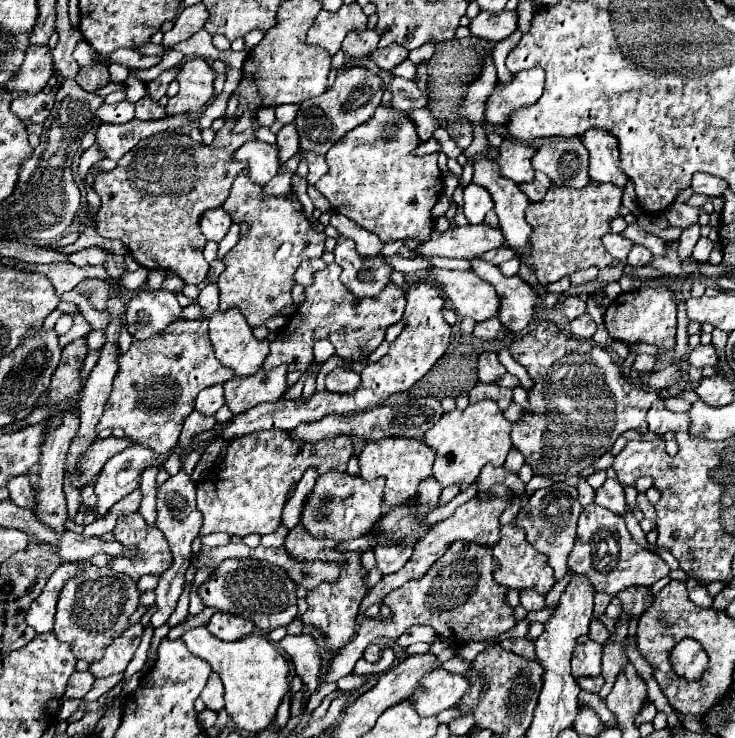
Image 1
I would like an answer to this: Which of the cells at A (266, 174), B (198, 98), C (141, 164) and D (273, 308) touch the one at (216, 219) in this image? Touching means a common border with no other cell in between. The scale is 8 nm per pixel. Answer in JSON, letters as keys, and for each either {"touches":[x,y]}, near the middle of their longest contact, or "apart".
{"A":"apart","B":"apart","C":{"touches":[199,221]},"D":{"touches":[227,213]}}

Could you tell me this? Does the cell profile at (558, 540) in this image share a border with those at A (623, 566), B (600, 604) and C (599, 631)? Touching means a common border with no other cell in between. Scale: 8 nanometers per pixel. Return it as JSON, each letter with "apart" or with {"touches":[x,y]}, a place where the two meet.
{"A":{"touches":[574,539]},"B":"apart","C":"apart"}

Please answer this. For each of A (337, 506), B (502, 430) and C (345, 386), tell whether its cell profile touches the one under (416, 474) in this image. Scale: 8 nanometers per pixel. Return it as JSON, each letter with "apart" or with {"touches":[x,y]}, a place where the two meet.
{"A":{"touches":[383,487]},"B":{"touches":[434,454]},"C":"apart"}

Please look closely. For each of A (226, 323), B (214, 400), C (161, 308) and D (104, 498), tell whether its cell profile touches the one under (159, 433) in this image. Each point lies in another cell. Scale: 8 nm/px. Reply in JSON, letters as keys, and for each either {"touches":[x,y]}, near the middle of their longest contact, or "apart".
{"A":{"touches":[213,350]},"B":{"touches":[201,390]},"C":{"touches":[159,332]},"D":{"touches":[151,450]}}

